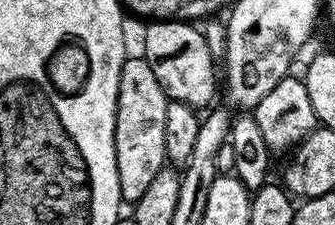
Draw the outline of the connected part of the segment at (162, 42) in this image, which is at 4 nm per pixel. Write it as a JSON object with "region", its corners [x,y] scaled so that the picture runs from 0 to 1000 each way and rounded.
{"region":[[[463,89],[442,116],[421,249],[457,302],[457,338],[469,338],[469,373],[481,373],[501,440],[585,480],[627,476],[642,436],[642,293],[603,129],[558,89]]]}

